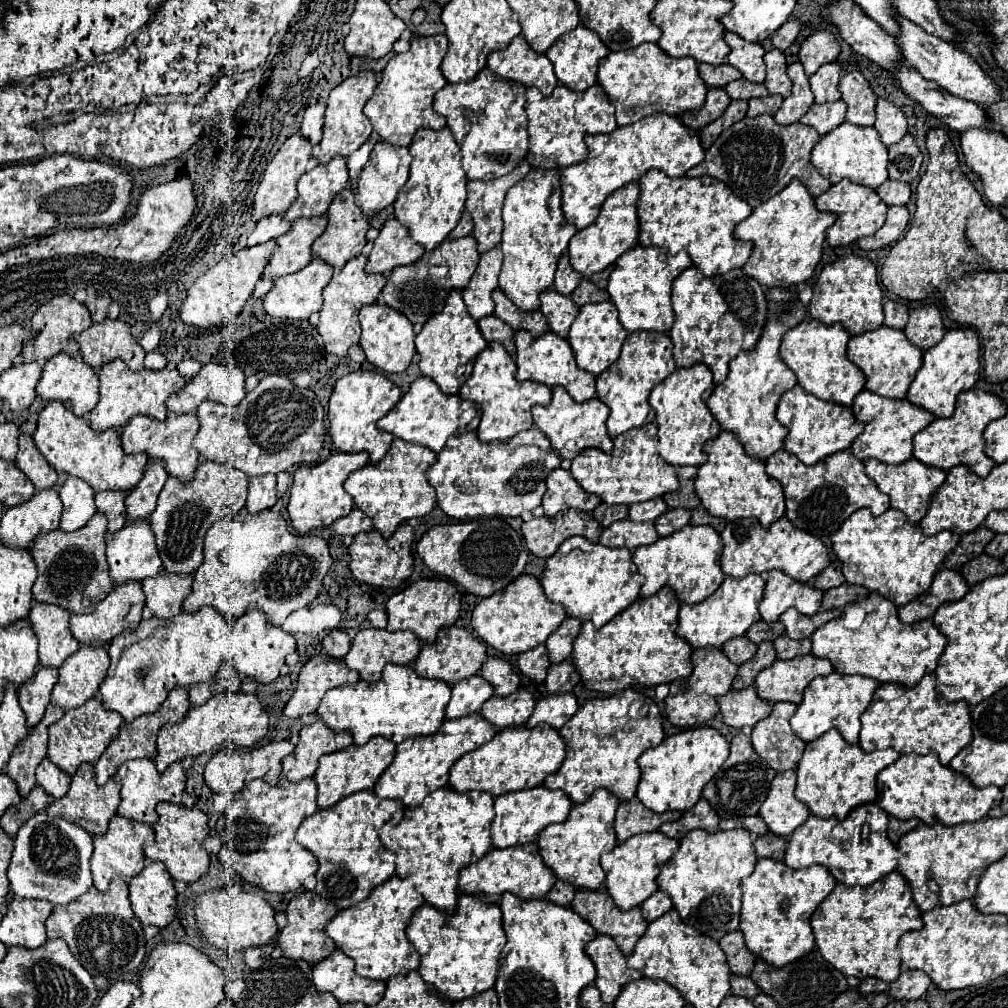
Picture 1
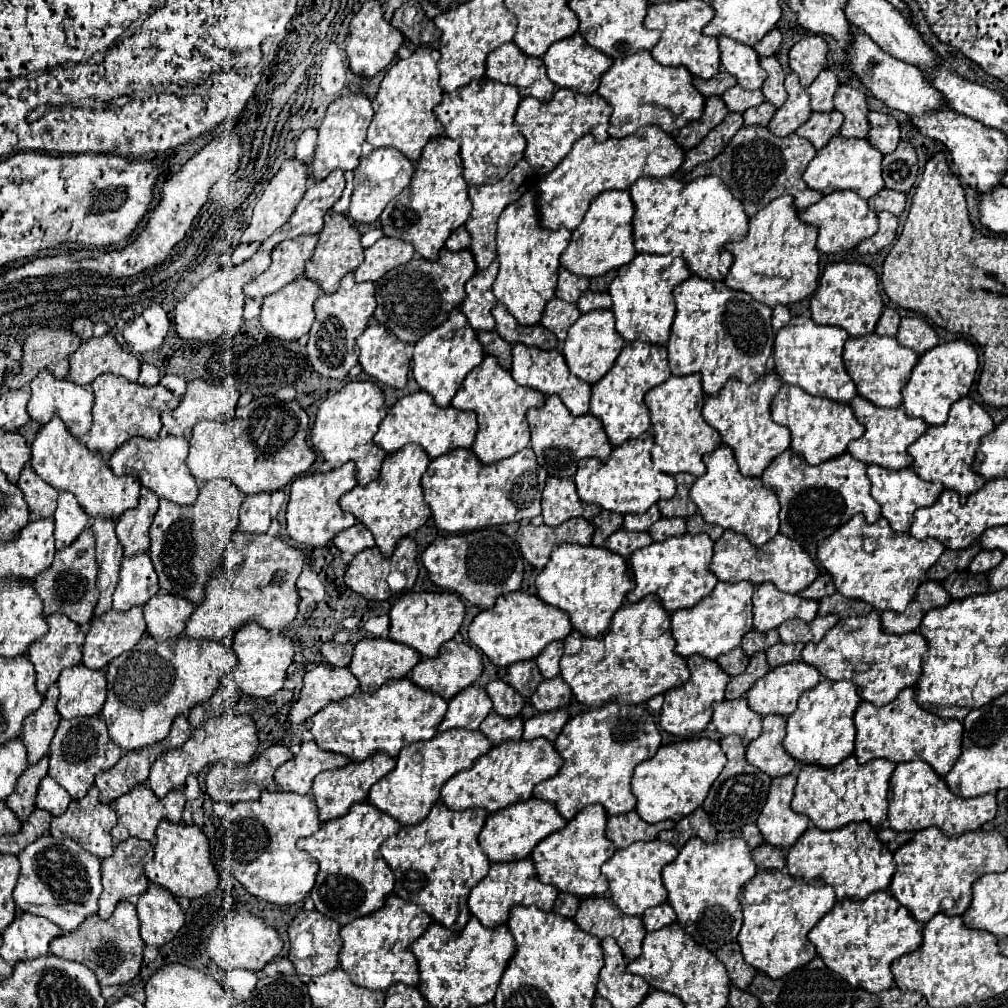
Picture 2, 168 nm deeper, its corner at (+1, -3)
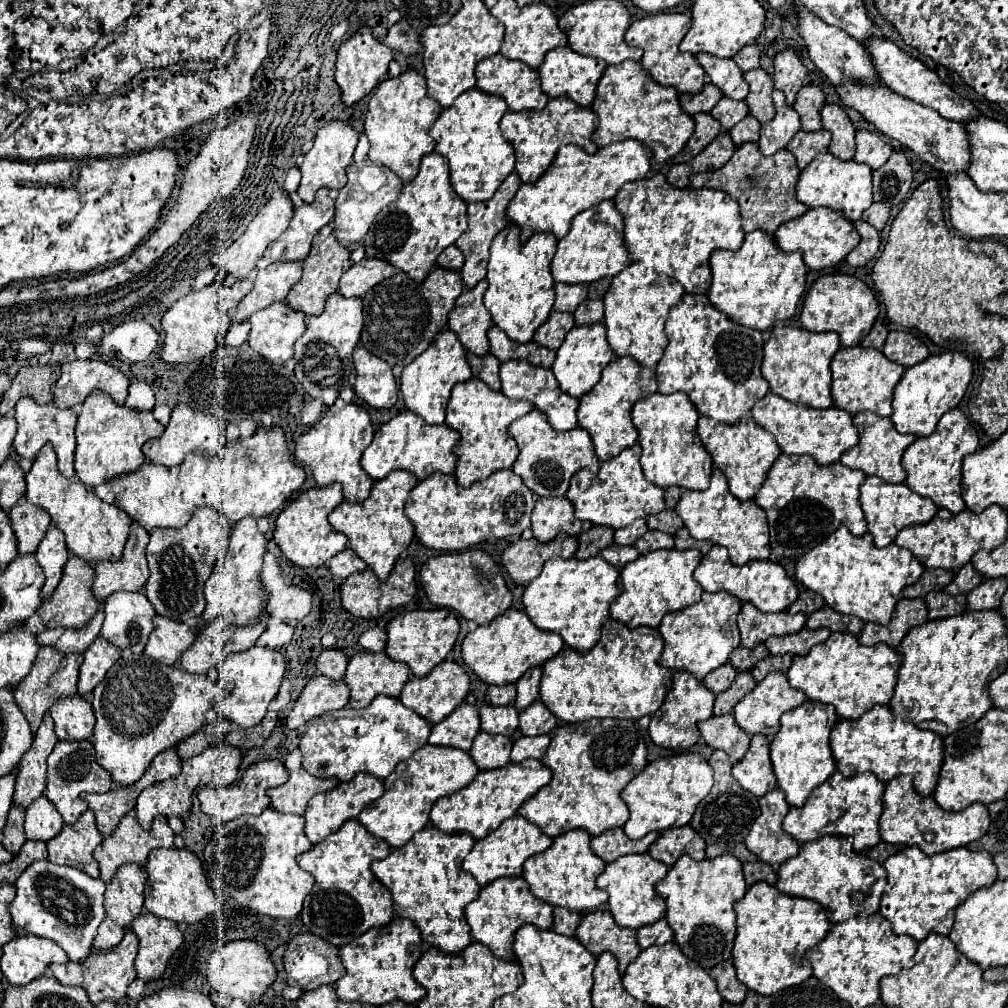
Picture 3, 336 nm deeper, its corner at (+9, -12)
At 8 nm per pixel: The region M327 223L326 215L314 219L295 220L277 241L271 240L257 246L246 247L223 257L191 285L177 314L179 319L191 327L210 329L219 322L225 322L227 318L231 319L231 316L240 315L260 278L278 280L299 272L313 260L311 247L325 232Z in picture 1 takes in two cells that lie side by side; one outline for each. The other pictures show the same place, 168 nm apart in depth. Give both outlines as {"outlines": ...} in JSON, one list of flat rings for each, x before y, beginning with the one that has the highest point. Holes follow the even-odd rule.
{"outlines":[[[326,215,291,223,289,229,277,238,278,250,265,266,262,278,278,280,305,268,314,258,311,252,313,242,325,232,327,223]],[[271,240,257,246,243,248,223,257,191,285,186,298,183,299,182,308,177,314,179,319,191,327,210,329,219,322,225,322,227,318,231,319,231,316,240,315,255,289,255,284,262,278,261,274,265,266,277,250,276,241]]]}

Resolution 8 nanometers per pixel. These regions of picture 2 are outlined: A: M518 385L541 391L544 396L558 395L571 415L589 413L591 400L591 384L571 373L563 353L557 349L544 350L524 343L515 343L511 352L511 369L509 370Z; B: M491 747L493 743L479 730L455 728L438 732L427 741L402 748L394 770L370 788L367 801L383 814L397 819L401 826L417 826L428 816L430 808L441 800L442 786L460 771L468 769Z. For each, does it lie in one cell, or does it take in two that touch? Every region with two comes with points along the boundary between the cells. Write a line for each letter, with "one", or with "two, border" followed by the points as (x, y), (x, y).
A: one
B: one

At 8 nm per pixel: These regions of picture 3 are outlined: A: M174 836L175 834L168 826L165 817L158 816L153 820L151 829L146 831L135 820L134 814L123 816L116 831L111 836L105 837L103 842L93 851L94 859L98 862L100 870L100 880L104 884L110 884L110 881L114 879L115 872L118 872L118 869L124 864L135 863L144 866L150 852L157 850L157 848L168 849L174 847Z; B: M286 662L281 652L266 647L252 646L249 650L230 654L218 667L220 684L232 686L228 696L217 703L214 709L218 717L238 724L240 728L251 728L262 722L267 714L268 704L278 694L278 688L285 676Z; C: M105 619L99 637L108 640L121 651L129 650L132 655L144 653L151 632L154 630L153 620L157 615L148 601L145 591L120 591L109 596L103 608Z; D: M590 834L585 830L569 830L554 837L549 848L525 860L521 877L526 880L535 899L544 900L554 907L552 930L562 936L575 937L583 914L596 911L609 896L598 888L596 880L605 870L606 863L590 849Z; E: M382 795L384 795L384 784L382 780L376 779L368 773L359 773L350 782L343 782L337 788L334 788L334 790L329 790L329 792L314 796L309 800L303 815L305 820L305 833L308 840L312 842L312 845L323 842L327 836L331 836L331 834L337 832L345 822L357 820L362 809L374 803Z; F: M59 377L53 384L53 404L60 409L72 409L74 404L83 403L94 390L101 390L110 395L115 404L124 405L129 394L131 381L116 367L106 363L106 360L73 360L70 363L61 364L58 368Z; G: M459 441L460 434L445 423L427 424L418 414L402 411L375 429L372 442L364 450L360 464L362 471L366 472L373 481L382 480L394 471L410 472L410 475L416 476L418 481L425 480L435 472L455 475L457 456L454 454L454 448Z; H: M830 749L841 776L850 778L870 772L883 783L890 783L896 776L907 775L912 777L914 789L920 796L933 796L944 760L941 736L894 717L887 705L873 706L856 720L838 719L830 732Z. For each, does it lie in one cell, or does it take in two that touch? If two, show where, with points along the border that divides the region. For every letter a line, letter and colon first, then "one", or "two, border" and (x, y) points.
A: one
B: one
C: one
D: two, border (554, 907), (563, 906), (582, 914)
E: one
F: one
G: one
H: one

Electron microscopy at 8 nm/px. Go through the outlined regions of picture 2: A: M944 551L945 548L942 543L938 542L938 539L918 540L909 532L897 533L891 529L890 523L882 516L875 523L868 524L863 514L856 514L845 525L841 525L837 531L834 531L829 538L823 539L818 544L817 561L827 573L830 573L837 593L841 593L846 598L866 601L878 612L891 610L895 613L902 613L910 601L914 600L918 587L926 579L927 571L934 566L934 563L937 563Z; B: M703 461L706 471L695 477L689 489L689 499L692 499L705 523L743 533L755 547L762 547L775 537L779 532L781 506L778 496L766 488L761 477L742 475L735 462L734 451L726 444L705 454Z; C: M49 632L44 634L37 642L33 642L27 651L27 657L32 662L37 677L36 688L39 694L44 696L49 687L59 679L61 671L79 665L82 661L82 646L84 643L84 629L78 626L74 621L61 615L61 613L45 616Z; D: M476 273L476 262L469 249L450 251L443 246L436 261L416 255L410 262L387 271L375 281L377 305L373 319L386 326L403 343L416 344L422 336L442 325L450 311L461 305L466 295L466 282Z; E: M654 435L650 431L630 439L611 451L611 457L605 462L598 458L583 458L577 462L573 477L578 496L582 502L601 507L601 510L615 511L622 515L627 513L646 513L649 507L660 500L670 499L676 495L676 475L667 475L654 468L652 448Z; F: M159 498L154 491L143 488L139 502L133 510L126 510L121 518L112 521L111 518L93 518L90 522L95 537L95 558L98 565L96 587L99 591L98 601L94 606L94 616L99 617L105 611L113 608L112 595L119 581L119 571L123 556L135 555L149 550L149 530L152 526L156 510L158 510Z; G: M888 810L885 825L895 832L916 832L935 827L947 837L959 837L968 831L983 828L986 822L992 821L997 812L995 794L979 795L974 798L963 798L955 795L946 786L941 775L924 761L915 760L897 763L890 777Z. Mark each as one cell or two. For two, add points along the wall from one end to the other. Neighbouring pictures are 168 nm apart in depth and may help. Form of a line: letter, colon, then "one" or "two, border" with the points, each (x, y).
A: one
B: one
C: one
D: one
E: one
F: two, border (116, 521), (115, 534), (124, 555)
G: one

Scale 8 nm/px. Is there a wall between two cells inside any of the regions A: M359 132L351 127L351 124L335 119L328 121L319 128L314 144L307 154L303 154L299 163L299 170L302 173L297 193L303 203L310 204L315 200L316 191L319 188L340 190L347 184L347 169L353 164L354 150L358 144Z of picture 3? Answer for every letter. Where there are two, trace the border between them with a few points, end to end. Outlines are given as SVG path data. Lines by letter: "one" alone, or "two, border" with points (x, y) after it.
A: one

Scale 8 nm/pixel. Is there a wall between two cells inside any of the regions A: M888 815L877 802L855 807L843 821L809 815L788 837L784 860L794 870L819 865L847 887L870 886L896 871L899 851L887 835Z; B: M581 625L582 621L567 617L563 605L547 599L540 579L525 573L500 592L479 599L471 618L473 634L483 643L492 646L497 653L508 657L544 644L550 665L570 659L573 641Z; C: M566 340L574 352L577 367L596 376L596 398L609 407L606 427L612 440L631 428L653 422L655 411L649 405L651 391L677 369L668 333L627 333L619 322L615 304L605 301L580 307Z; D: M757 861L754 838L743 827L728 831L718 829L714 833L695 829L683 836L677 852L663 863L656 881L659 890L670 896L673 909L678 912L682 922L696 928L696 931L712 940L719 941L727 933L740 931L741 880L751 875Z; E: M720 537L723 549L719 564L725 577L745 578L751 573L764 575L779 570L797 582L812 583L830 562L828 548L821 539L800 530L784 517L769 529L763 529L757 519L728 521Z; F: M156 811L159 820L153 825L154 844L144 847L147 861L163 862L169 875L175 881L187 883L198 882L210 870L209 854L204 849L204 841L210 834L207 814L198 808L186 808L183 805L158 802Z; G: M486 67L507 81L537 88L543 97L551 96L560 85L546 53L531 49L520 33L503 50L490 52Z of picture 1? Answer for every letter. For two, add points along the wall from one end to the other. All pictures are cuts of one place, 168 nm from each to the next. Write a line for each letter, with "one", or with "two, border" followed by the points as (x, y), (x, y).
A: one
B: two, border (567, 617), (555, 630), (544, 643)
C: two, border (628, 333), (620, 347), (619, 354), (596, 377)
D: one
E: one
F: one
G: one

